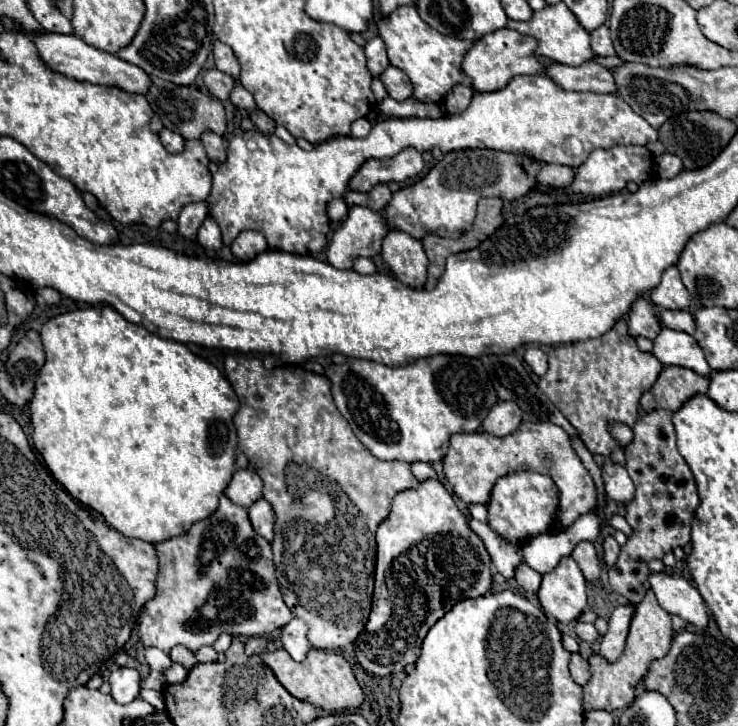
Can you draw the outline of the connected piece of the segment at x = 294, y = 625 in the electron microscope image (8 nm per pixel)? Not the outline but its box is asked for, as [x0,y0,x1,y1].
[281,619,311,661]

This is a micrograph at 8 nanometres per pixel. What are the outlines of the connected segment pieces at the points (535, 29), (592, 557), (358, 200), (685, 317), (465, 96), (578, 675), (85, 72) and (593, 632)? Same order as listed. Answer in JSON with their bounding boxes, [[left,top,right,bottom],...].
[[507,1,593,65],[571,541,601,583],[345,183,391,211],[659,309,695,333],[445,85,473,115],[569,653,591,685],[31,31,151,95],[575,621,599,641]]

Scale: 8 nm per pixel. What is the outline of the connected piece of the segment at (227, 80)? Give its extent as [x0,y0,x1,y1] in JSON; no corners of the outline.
[203,69,235,101]

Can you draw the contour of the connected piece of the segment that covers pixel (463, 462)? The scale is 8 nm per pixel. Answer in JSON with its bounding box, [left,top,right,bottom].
[443,421,597,527]

